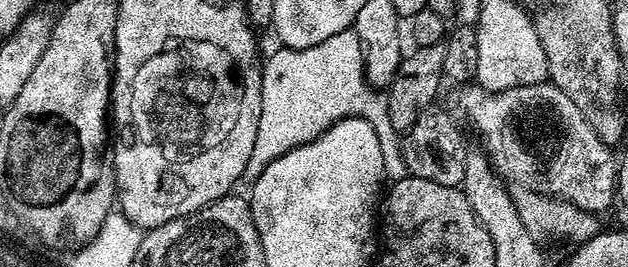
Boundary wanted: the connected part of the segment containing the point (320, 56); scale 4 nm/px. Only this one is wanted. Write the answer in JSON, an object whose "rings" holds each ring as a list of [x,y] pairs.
{"rings":[[[341,31],[324,41],[320,45],[312,45],[308,49],[294,51],[290,47],[279,46],[270,56],[265,56],[262,63],[262,108],[260,109],[260,121],[256,129],[256,145],[252,145],[252,157],[248,157],[245,178],[253,181],[269,163],[284,157],[292,149],[300,145],[312,142],[328,130],[333,123],[341,119],[357,119],[359,117],[369,121],[376,129],[376,137],[380,137],[380,145],[384,153],[384,165],[386,166],[386,179],[405,179],[407,156],[402,155],[402,147],[398,144],[400,133],[392,127],[386,108],[385,94],[374,90],[366,81],[366,66],[362,60],[362,42],[358,34],[353,31]]]}

